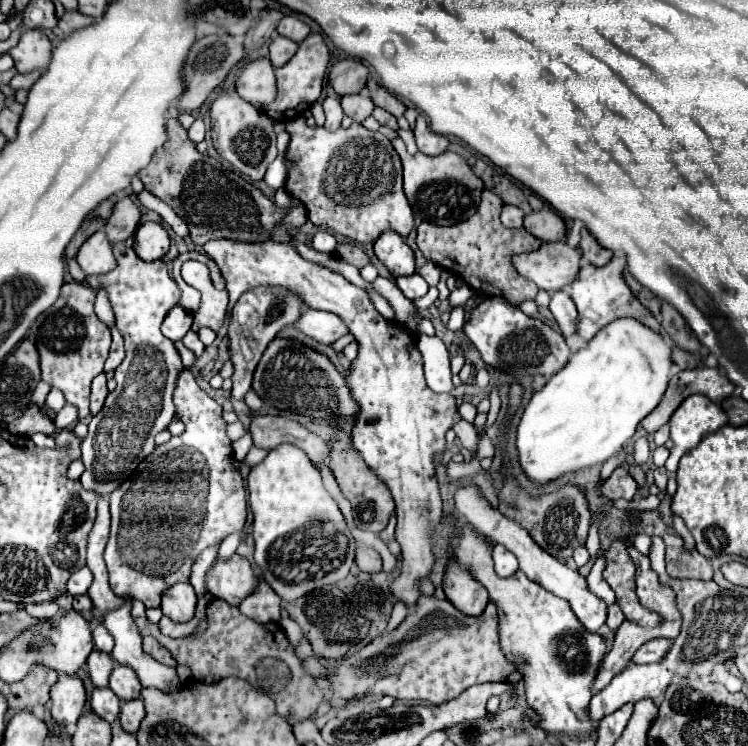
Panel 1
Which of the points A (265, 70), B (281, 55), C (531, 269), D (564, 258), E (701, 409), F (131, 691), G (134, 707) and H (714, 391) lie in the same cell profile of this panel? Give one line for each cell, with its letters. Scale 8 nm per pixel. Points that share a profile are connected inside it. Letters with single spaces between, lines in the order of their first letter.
A
B
C D
E
F
G
H

